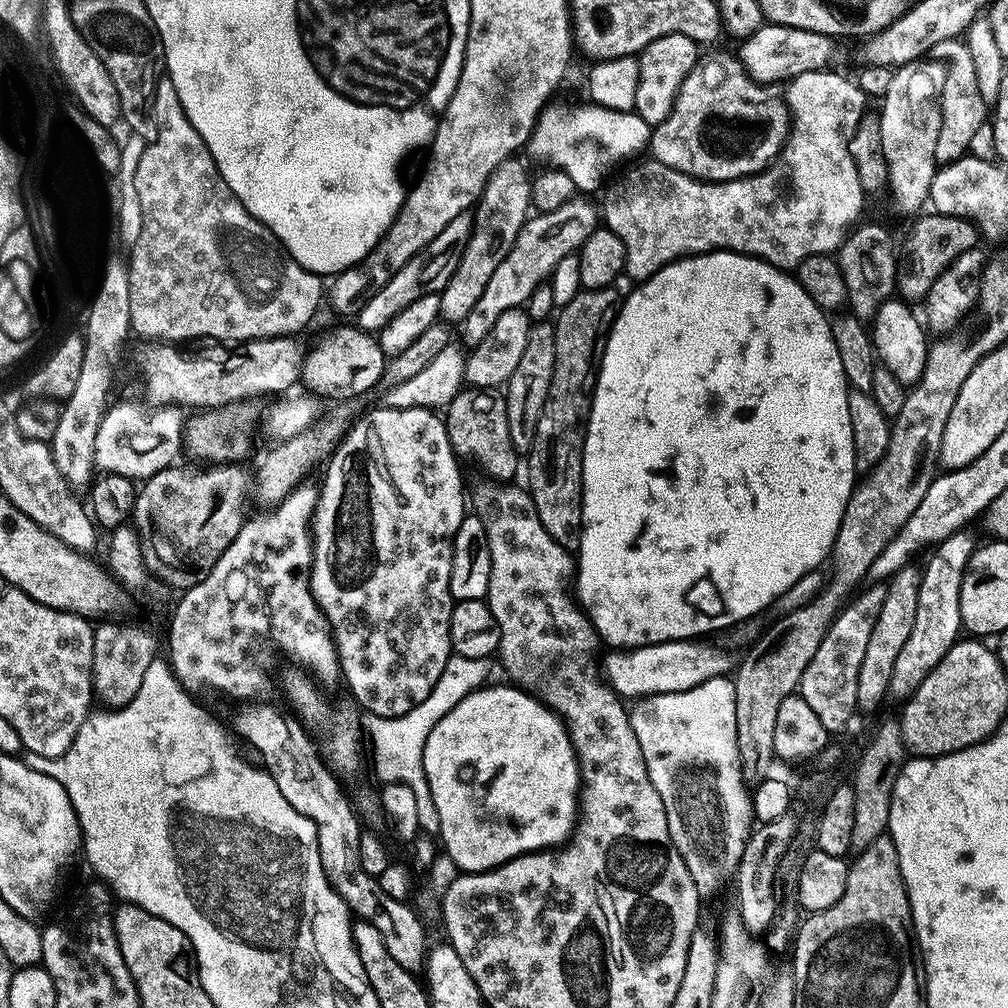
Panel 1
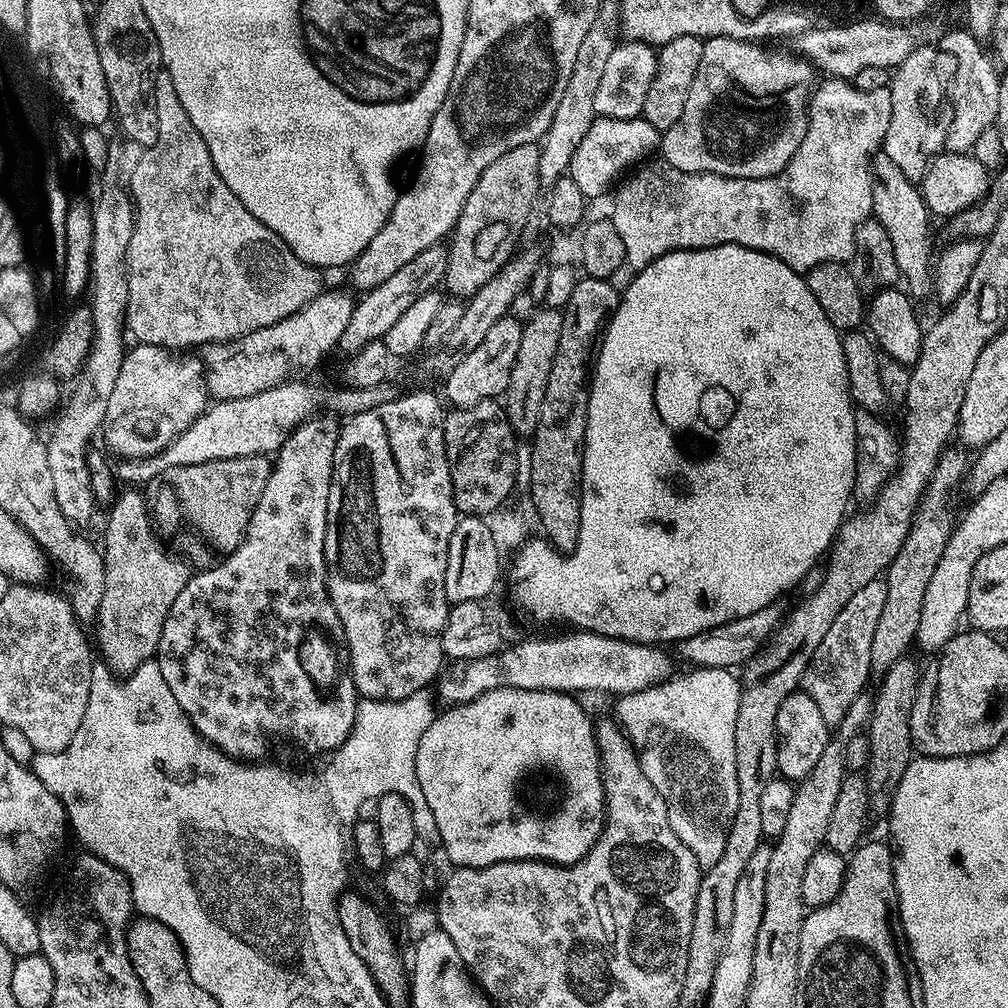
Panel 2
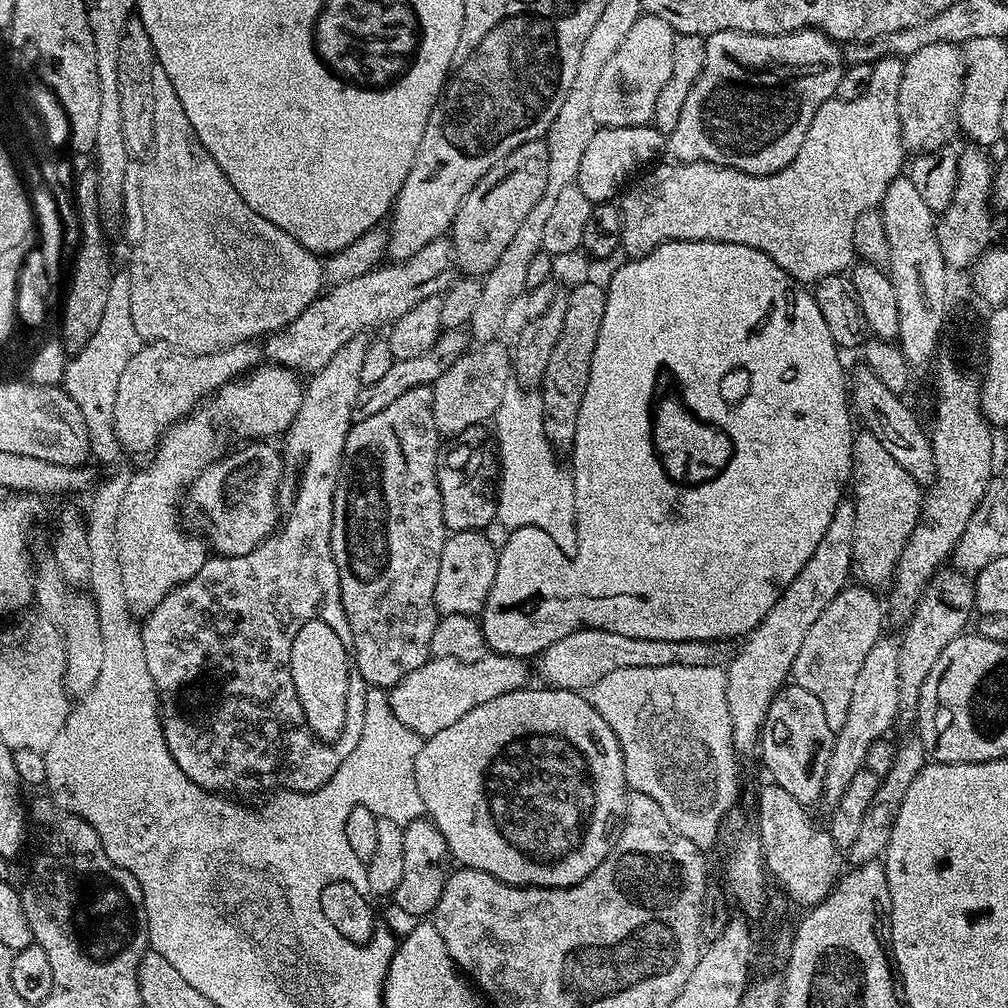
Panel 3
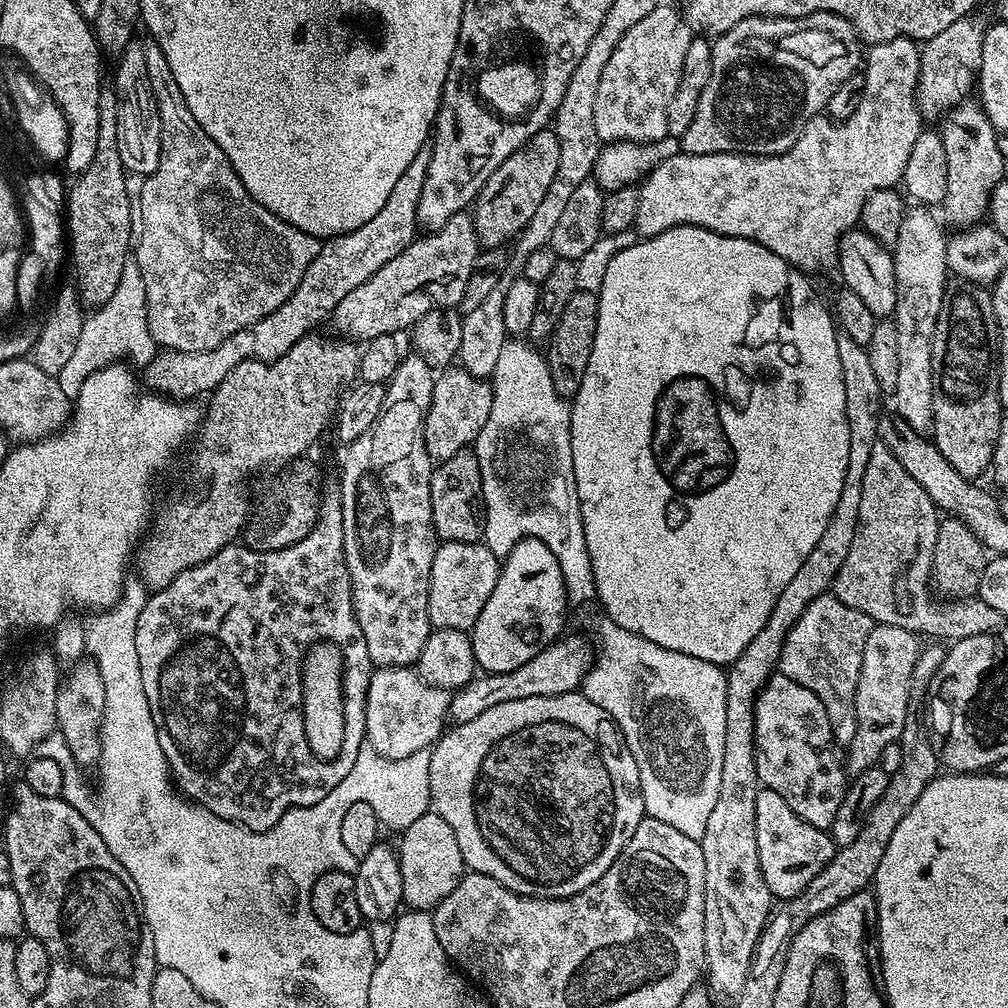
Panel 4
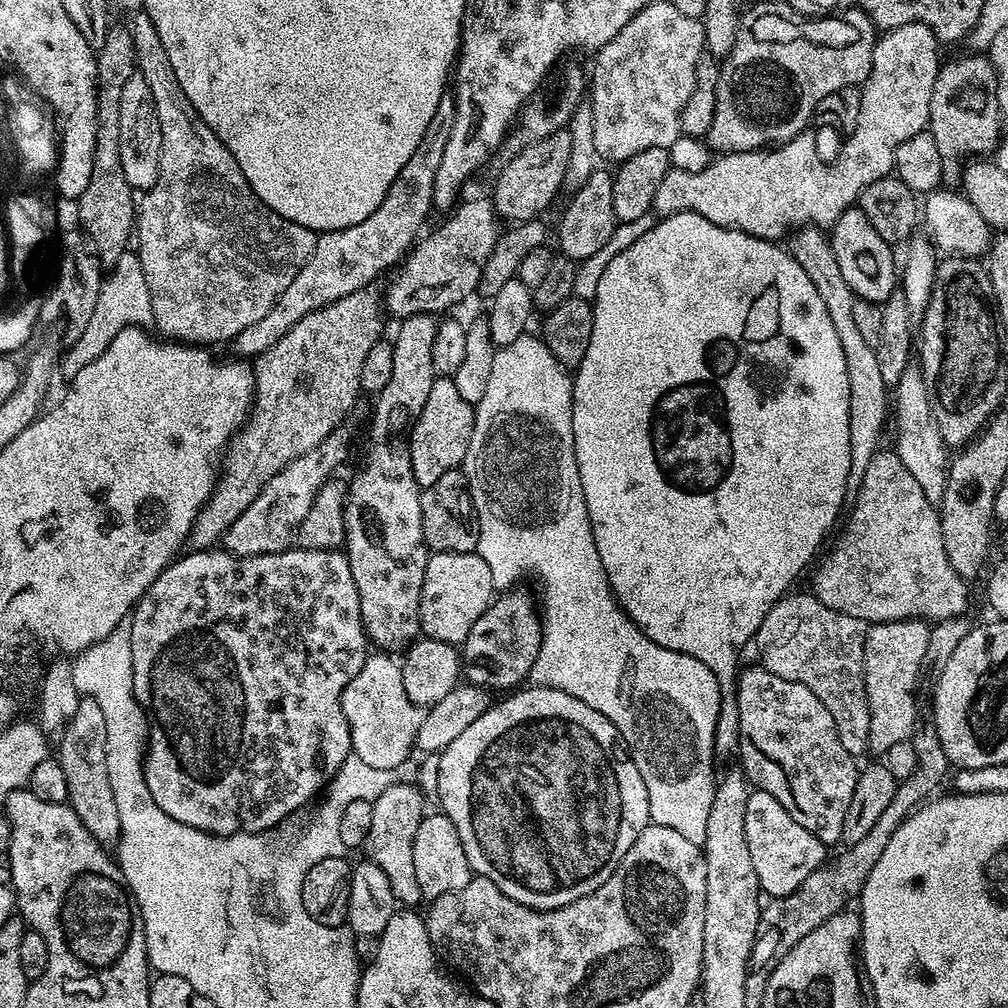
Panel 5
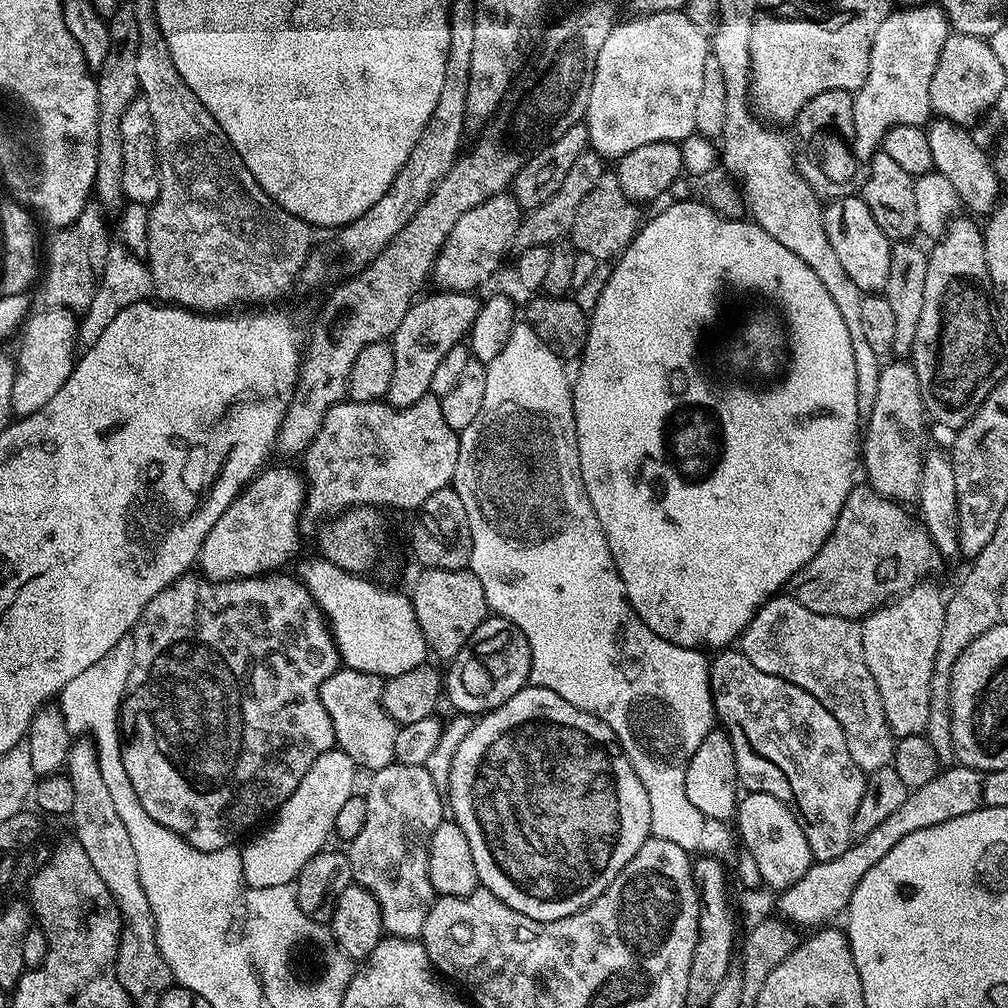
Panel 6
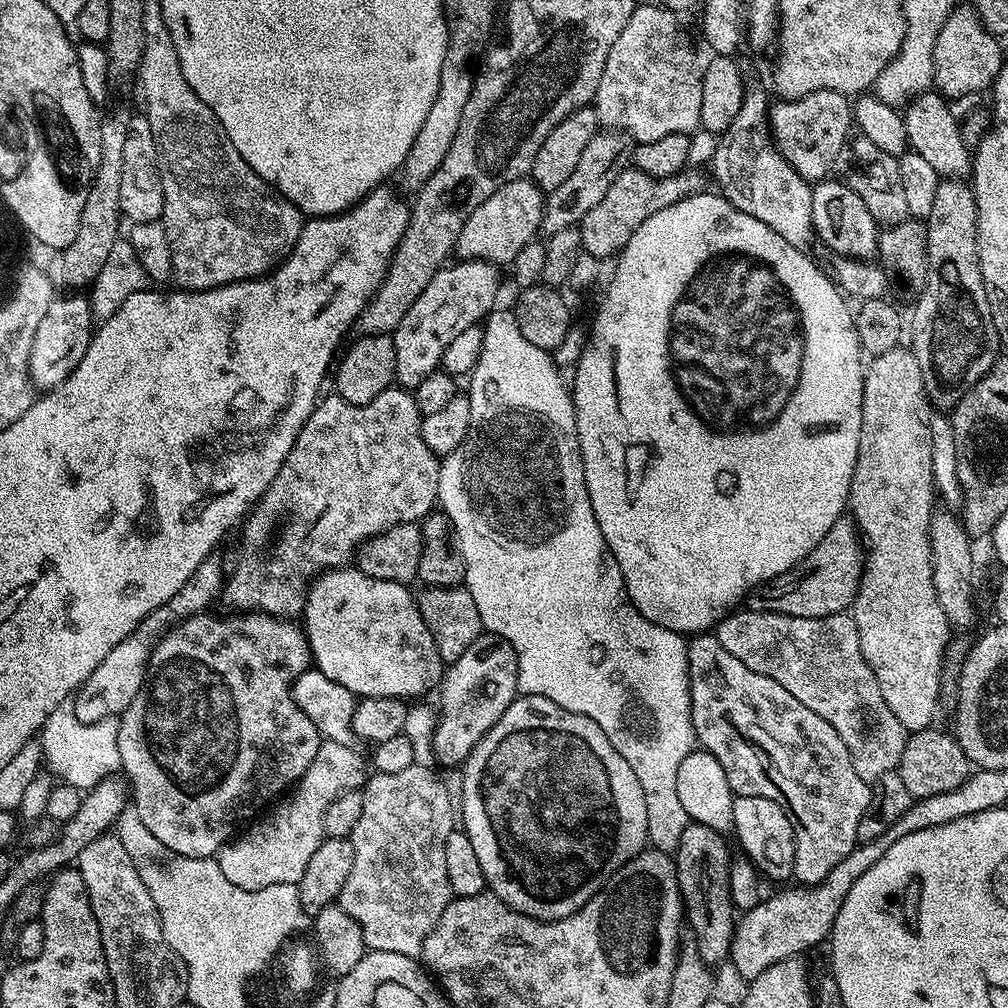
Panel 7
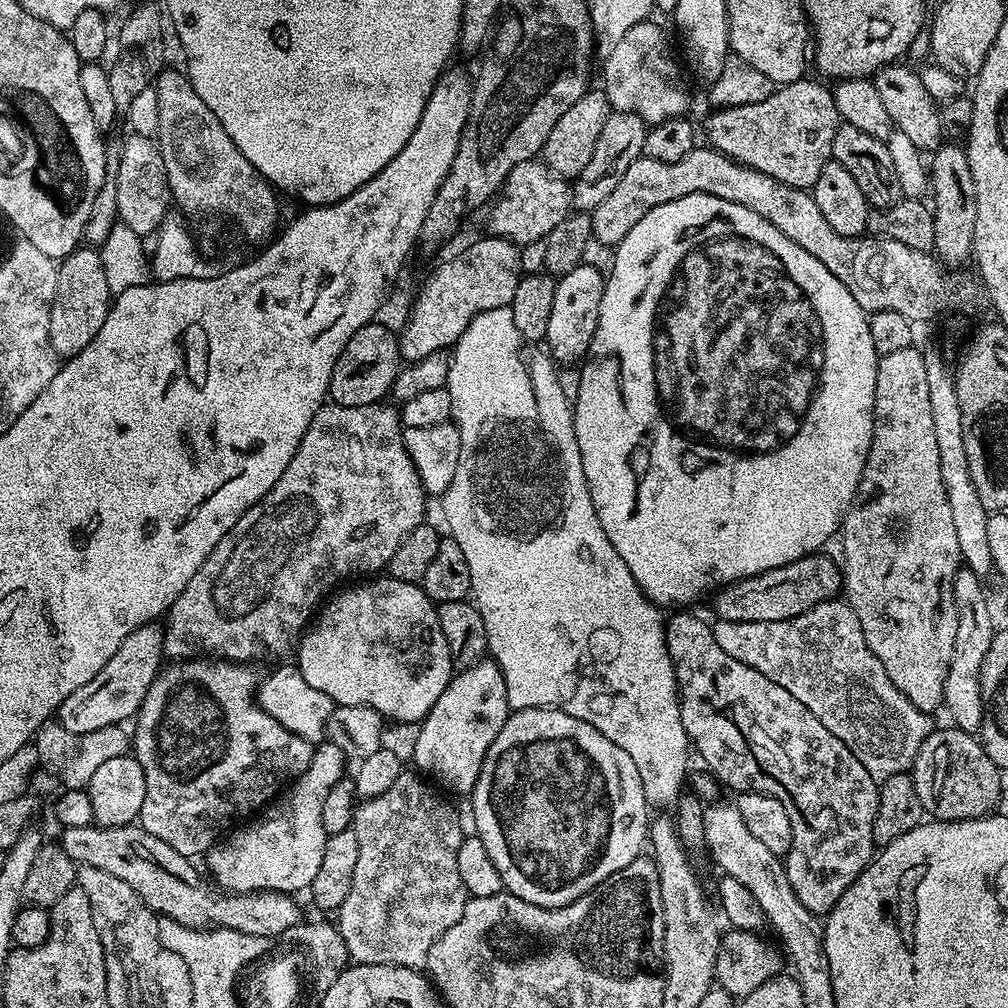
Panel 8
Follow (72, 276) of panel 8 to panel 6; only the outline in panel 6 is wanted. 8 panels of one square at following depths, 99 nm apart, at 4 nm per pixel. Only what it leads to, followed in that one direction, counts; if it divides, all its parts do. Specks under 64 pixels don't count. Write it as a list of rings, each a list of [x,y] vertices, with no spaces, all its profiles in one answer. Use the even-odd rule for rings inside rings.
[[[44,306],[41,309],[41,312],[33,311],[24,320],[24,337],[20,340],[20,349],[14,352],[16,377],[12,387],[12,411],[17,417],[42,410],[42,406],[46,406],[46,402],[50,402],[50,398],[62,390],[78,359],[80,326],[77,313],[71,308]]]

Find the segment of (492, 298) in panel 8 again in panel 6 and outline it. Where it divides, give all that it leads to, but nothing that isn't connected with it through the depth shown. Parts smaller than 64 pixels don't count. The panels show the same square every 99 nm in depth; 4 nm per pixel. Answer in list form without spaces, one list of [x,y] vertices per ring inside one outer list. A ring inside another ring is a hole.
[[[433,291],[433,296],[424,294],[413,303],[412,309],[402,318],[390,343],[394,350],[394,374],[390,378],[390,390],[386,400],[395,408],[408,408],[430,393],[430,378],[453,346],[467,337],[474,318],[481,306],[471,292]]]

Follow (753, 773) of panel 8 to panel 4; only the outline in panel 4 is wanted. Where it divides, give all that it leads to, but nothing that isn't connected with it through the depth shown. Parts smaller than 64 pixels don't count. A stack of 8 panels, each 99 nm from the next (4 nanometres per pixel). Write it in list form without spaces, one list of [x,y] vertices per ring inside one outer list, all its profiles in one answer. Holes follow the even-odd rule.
[[[773,675],[756,700],[754,738],[756,773],[761,785],[774,790],[774,794],[782,794],[782,798],[786,798],[786,806],[790,806],[790,810],[794,810],[798,818],[810,822],[810,826],[831,829],[834,814],[838,814],[838,806],[842,806],[846,787],[846,764],[832,734],[832,723],[826,714],[826,706],[822,706],[820,699],[810,690],[806,690],[806,686],[794,682],[788,676]]]

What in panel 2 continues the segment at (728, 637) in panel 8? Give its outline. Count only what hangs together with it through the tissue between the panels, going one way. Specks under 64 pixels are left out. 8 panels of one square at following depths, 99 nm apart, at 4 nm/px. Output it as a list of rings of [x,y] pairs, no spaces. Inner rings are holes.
[[[883,578],[862,586],[846,606],[834,618],[834,626],[826,633],[826,638],[818,642],[818,648],[810,658],[804,671],[802,691],[814,698],[822,718],[830,726],[839,726],[850,702],[854,702],[856,692],[852,688],[852,660],[867,661],[870,641],[878,626],[878,614],[882,601],[886,598],[886,582]]]

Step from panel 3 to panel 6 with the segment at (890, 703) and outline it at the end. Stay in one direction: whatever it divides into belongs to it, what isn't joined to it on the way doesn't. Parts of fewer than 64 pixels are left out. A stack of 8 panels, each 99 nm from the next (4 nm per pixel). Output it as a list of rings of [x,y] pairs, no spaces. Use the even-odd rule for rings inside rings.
[[[932,582],[918,583],[909,592],[903,592],[895,600],[890,600],[888,603],[883,604],[882,607],[874,609],[870,615],[863,617],[862,623],[860,624],[860,629],[862,630],[862,650],[866,658],[866,666],[874,678],[874,686],[878,686],[878,694],[882,698],[882,710],[886,712],[886,722],[890,726],[893,736],[897,738],[921,735],[926,726],[926,714],[930,712],[930,674],[934,670],[934,654],[938,654],[938,638],[942,634],[946,600],[943,595],[940,597],[940,592],[934,585],[928,583]]]

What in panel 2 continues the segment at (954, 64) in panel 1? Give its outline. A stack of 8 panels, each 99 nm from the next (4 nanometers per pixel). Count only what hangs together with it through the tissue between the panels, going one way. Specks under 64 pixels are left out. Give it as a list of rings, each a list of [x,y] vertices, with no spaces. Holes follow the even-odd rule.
[[[969,31],[961,32],[961,36],[950,44],[950,51],[957,60],[957,70],[953,74],[950,85],[952,121],[943,147],[950,152],[968,154],[973,151],[972,147],[983,138],[984,131],[987,128],[989,131],[996,123],[1001,73],[998,71],[995,59],[986,51],[985,45],[973,37]]]

